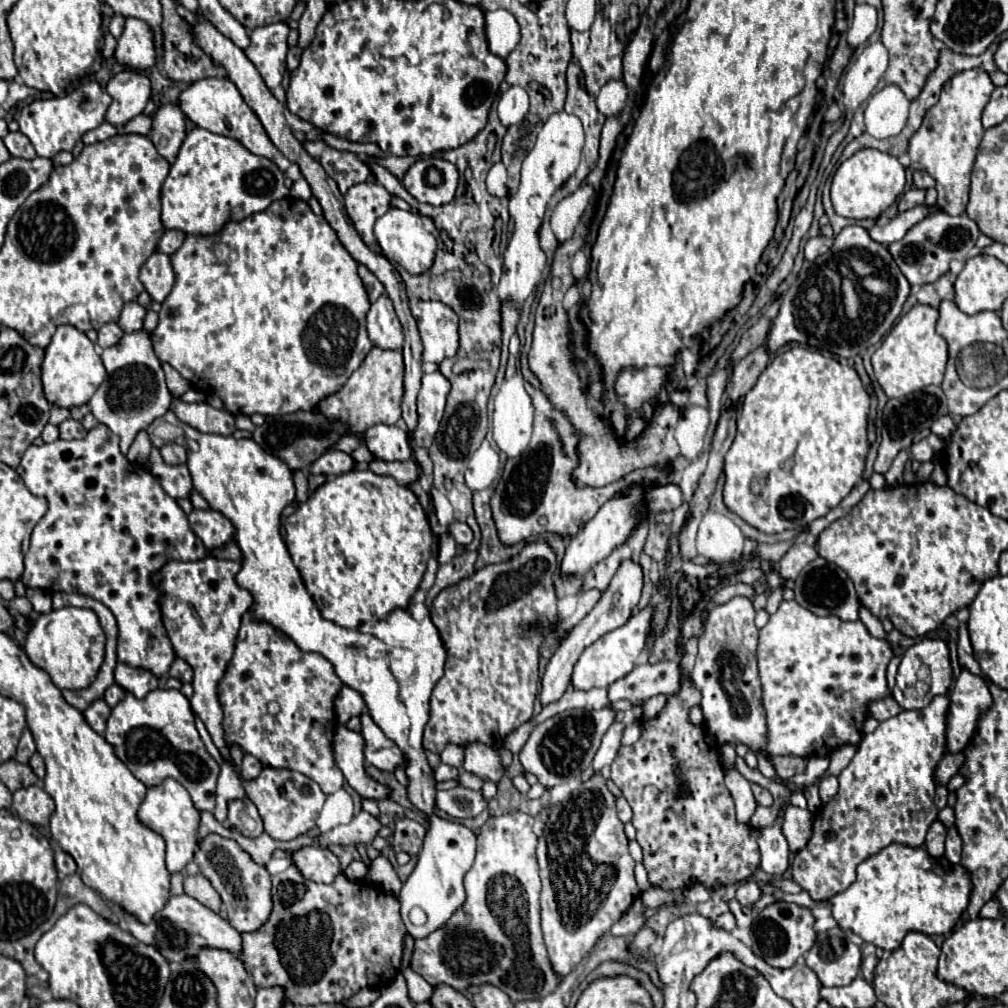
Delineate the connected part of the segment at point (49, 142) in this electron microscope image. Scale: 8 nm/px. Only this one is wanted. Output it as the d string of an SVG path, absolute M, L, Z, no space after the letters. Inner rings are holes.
M85 81L83 85L75 87L65 97L51 97L33 101L31 105L23 107L17 117L21 133L29 137L39 157L53 157L59 151L71 151L73 145L91 129L99 127L105 121L105 111L111 99L109 93L97 81Z

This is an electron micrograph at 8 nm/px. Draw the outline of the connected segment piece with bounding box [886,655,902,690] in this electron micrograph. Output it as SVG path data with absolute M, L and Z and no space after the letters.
M902 655L901 656L894 656L891 661L889 662L889 665L887 667L887 683L889 685L889 689L892 690L896 683L896 674L898 671L899 663L901 662Z

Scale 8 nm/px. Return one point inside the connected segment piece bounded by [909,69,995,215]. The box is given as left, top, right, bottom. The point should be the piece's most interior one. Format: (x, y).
(945, 146)

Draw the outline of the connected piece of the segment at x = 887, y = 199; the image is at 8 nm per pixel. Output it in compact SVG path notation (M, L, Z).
M861 149L839 165L839 169L833 177L833 185L831 185L831 201L833 201L837 215L841 215L841 217L877 219L903 193L905 181L907 179L905 179L903 165L895 157L885 155L877 149Z

